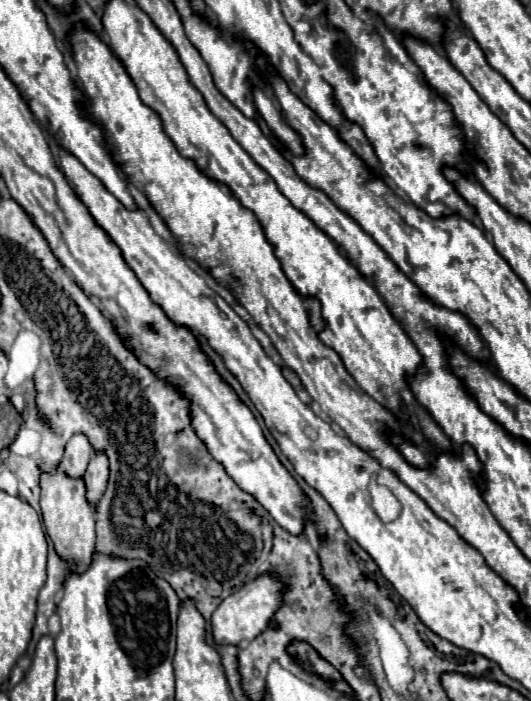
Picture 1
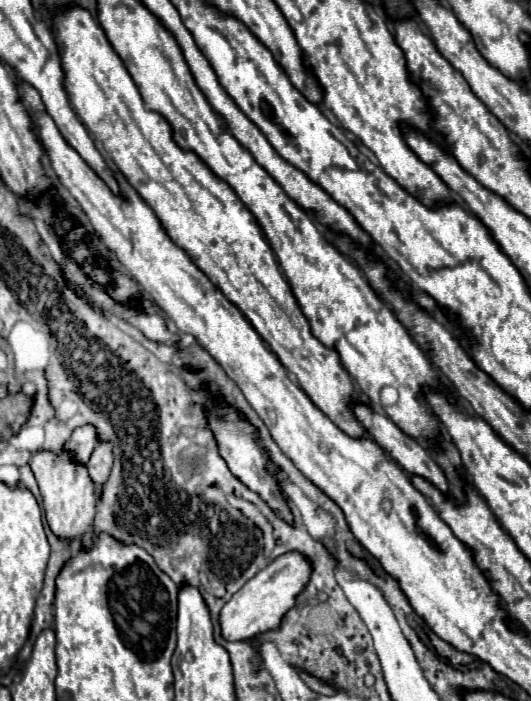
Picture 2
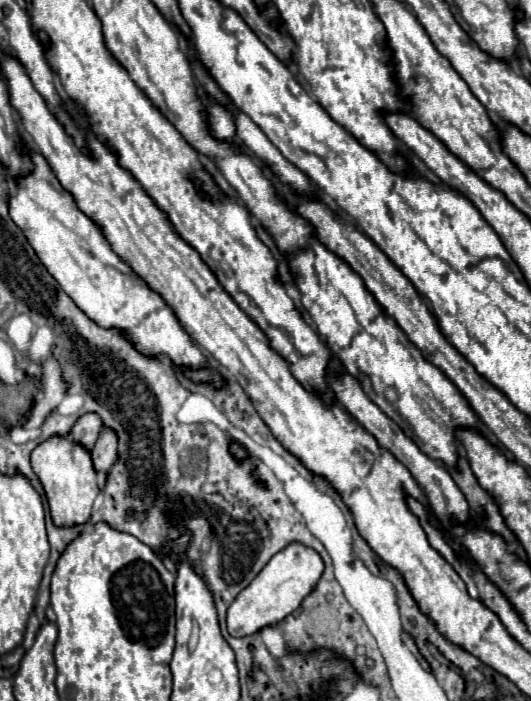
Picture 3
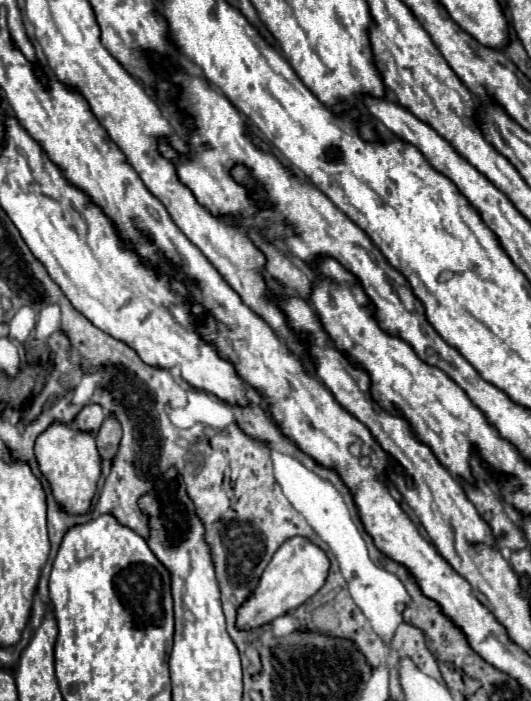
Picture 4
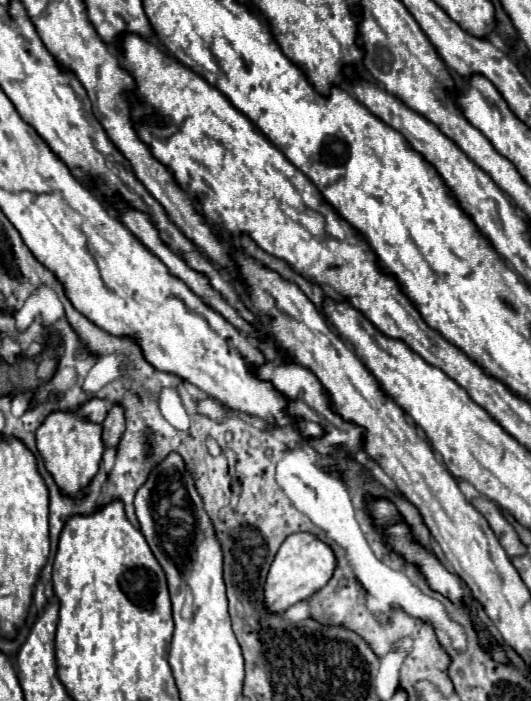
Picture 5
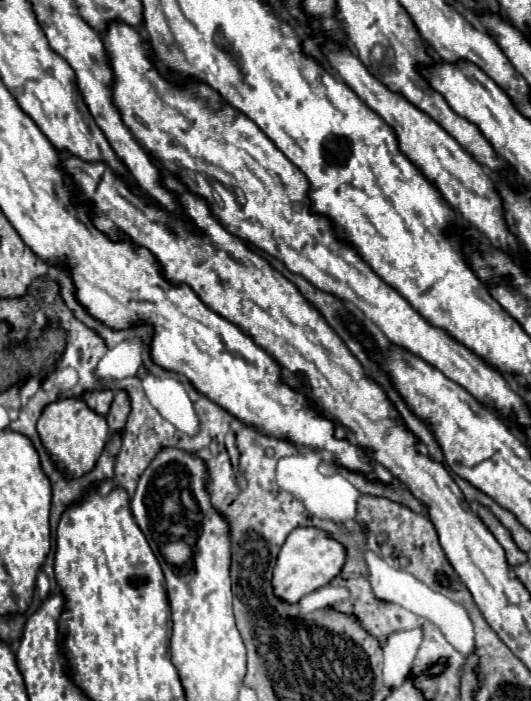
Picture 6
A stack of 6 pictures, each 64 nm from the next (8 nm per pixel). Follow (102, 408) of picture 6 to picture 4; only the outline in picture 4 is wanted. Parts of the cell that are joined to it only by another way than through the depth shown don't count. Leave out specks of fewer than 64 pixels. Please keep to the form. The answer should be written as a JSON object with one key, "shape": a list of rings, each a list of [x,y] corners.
{"shape":[[[90,404],[90,406],[84,406],[82,412],[76,416],[74,424],[76,428],[84,428],[84,432],[98,432],[102,422],[104,422],[104,412],[98,404]]]}

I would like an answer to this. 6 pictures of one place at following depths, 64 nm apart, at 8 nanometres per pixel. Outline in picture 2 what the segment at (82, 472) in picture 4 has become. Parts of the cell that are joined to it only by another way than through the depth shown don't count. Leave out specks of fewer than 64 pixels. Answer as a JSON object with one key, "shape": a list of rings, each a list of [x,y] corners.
{"shape":[[[36,452],[32,456],[32,472],[38,480],[40,494],[42,494],[42,506],[46,514],[46,522],[54,536],[60,536],[62,540],[78,540],[84,550],[92,548],[94,544],[94,514],[96,514],[96,494],[92,480],[88,476],[86,466],[76,464],[74,456],[68,452]]]}

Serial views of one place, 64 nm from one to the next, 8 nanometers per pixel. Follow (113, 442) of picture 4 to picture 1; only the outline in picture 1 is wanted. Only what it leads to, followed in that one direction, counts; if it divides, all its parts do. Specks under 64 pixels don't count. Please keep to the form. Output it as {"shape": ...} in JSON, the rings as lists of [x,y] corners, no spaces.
{"shape":[[[96,452],[96,454],[92,454],[88,470],[84,474],[88,504],[96,506],[100,502],[100,498],[104,496],[104,490],[106,490],[106,482],[108,482],[108,460],[102,452]]]}

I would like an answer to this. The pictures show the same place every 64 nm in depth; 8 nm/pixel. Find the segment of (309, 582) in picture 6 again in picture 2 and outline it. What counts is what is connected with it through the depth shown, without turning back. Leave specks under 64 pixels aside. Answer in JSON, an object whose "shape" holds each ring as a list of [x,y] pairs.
{"shape":[[[288,552],[280,558],[276,558],[264,570],[260,570],[252,580],[248,580],[244,584],[244,588],[240,588],[240,592],[236,592],[224,604],[224,608],[220,610],[220,616],[218,616],[222,638],[234,640],[234,642],[250,640],[262,632],[278,628],[284,612],[288,612],[294,606],[296,596],[302,592],[304,584],[308,582],[310,572],[312,572],[312,566],[310,566],[308,558],[304,558],[298,552]]]}

